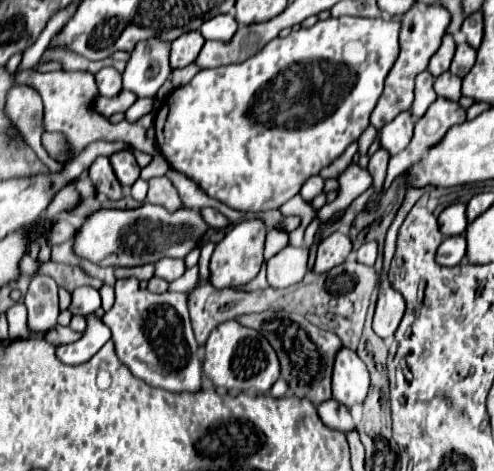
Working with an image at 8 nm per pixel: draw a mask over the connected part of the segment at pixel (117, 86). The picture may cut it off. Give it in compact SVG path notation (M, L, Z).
M102 68L100 72L96 72L96 84L100 96L112 98L122 90L122 74L116 68Z

